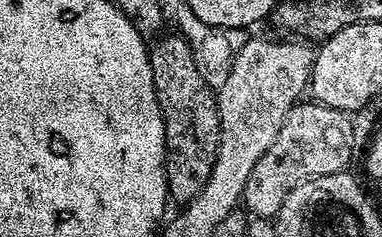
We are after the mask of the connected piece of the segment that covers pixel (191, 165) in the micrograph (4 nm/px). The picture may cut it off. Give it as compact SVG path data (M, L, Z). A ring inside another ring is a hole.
M162 34L156 40L158 43L149 47L149 60L165 122L165 176L169 194L174 200L178 199L178 204L184 205L201 192L209 179L219 149L221 122L210 80L205 79L195 65L192 49L184 36L172 34Z

